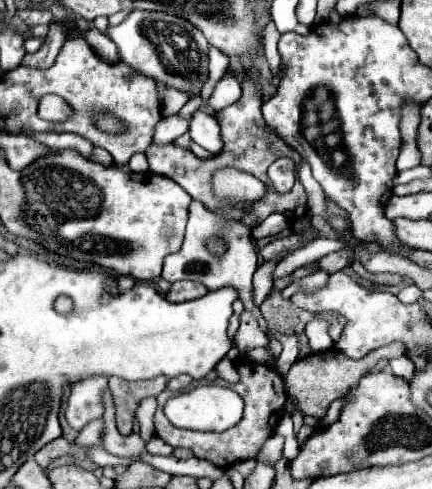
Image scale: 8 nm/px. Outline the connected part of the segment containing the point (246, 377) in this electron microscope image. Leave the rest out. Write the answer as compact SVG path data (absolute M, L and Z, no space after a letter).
M239 360L235 362L235 368L241 376L241 380L237 384L227 384L225 380L219 382L223 386L229 386L231 390L235 390L243 400L245 400L245 412L243 412L243 418L239 424L235 424L233 428L221 432L221 434L215 434L215 432L191 432L191 430L179 430L175 428L163 414L163 406L165 402L171 398L171 392L169 390L163 390L159 396L157 396L157 412L155 412L155 434L165 440L169 446L173 448L189 448L193 450L193 454L201 460L209 460L213 462L215 466L219 468L229 468L233 466L235 462L241 462L241 460L249 460L249 458L255 458L257 452L261 450L263 442L273 434L273 428L277 426L277 422L283 418L283 412L285 412L285 402L287 402L287 392L285 392L285 384L283 384L283 378L279 378L277 370L269 364L253 364L249 360Z

